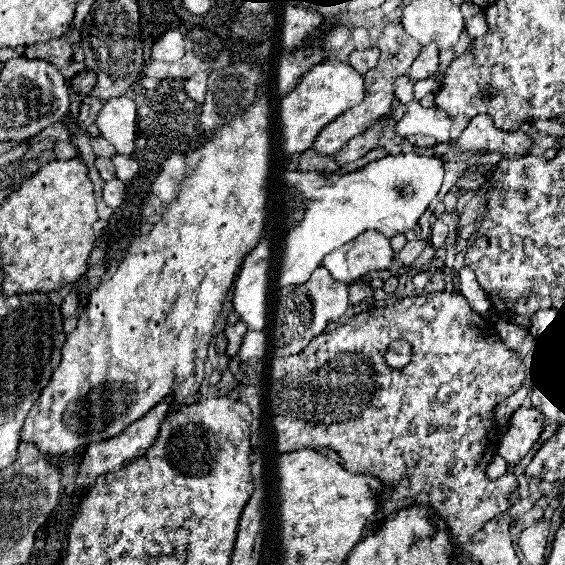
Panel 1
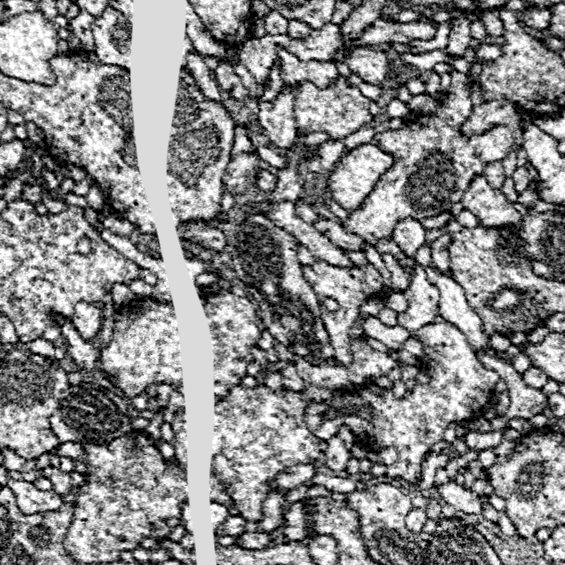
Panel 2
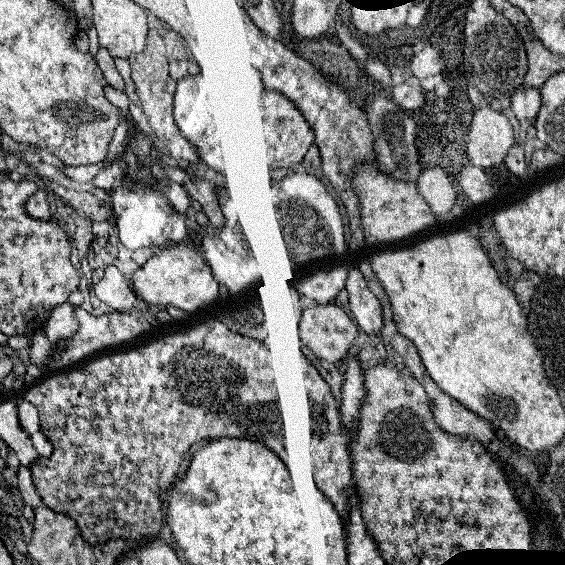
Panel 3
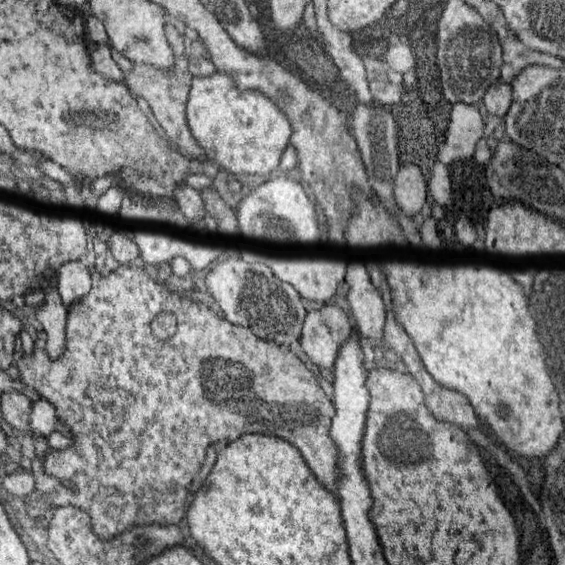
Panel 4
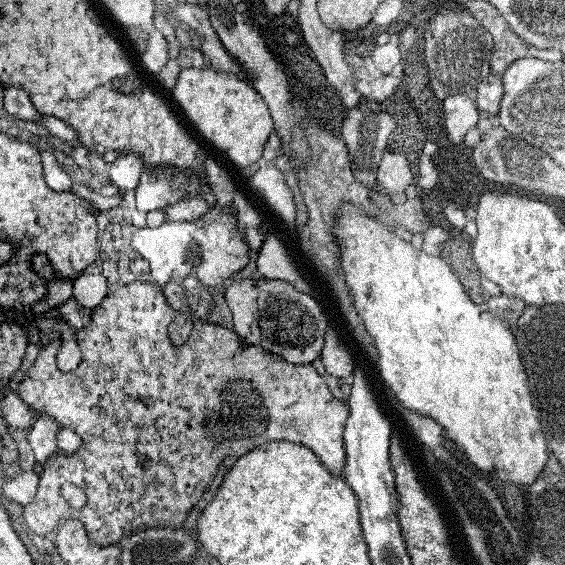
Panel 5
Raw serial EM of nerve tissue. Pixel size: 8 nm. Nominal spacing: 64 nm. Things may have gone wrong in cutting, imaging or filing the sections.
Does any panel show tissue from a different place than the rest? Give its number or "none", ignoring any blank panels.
2

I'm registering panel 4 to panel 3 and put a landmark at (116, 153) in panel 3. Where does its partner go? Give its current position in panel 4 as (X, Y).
(120, 156)

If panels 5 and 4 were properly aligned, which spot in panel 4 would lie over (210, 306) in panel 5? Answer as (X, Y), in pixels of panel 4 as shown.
(198, 293)

